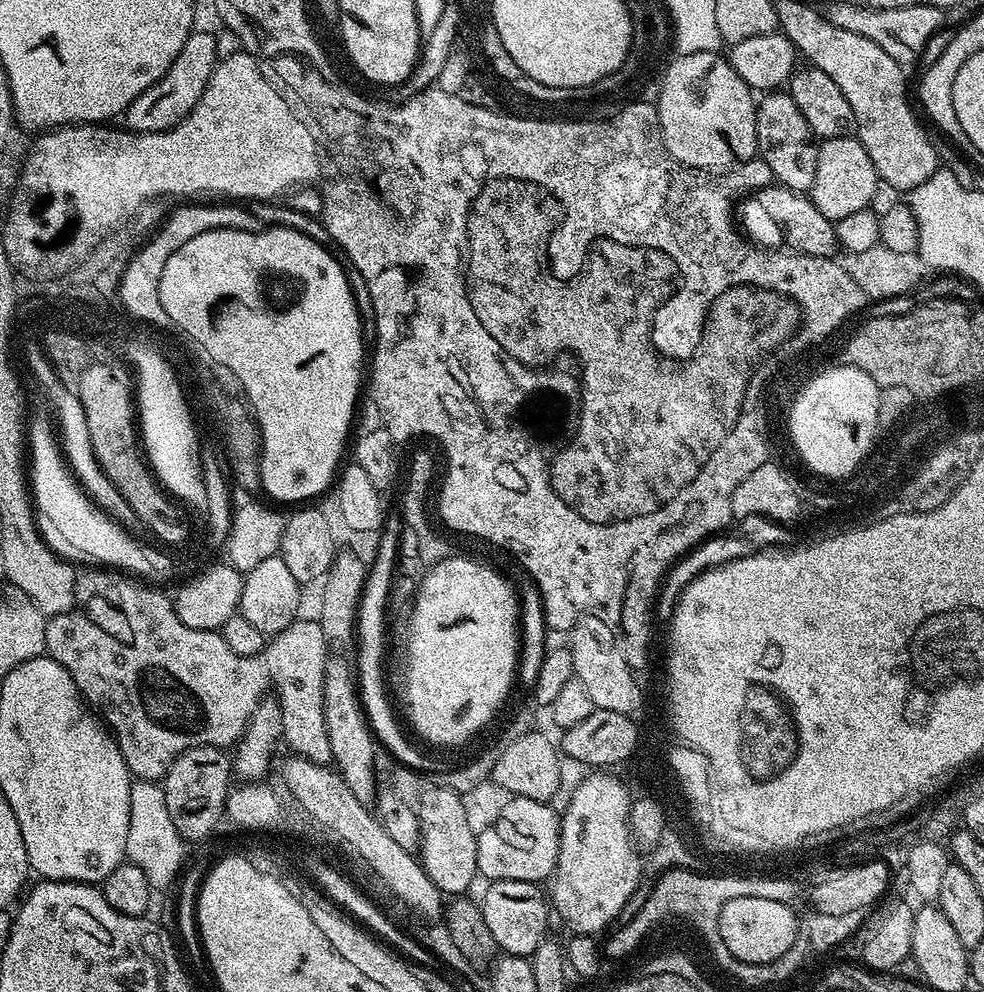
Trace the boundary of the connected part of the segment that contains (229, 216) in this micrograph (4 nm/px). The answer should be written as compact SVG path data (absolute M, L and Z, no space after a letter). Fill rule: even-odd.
M184 202L179 206L173 207L168 212L166 219L157 227L156 237L145 239L140 248L130 258L126 266L128 273L126 280L136 280L140 284L138 290L150 290L150 308L154 312L154 318L164 318L163 309L160 309L159 301L156 300L156 279L161 269L166 269L166 262L170 262L170 254L178 250L178 246L186 246L190 238L198 238L198 234L206 234L206 230L246 230L247 232L258 232L262 225L258 218L247 207L241 206L236 202L224 202L228 204L192 204L196 202ZM240 207L240 208L239 208Z

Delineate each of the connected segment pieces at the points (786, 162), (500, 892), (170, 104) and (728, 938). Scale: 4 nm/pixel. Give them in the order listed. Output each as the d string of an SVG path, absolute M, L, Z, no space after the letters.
M769 90L759 97L756 106L756 150L759 159L766 162L772 171L772 179L779 187L789 188L797 194L811 193L814 186L814 173L818 170L818 140L806 122L806 114L798 110L798 102L784 90Z
M493 880L487 885L484 897L478 903L482 918L486 918L486 927L494 934L494 942L501 953L510 956L531 957L538 946L546 939L544 932L548 928L550 900L540 884L514 882L513 880Z
M193 30L186 38L186 46L174 58L170 70L154 86L150 86L122 114L123 123L130 132L166 132L176 127L192 112L192 107L202 98L206 86L218 63L216 36L212 32Z
M738 897L725 900L718 922L719 943L734 958L746 963L770 963L782 958L796 937L798 927L797 913L788 909L789 905L782 900L770 898Z

